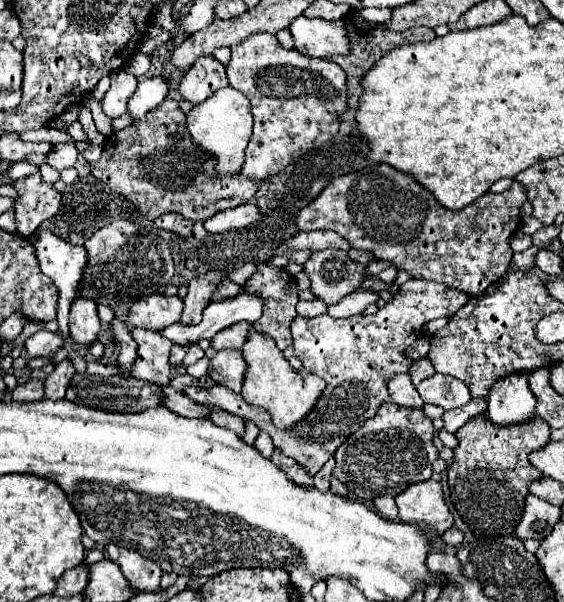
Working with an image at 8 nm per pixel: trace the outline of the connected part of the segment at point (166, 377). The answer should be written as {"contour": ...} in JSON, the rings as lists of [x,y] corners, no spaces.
{"contour":[[[133,329],[131,335],[139,345],[139,351],[137,351],[139,357],[131,369],[131,375],[135,379],[143,379],[159,387],[169,385],[171,381],[169,351],[173,343],[161,337],[159,333],[147,331],[147,329]]]}

